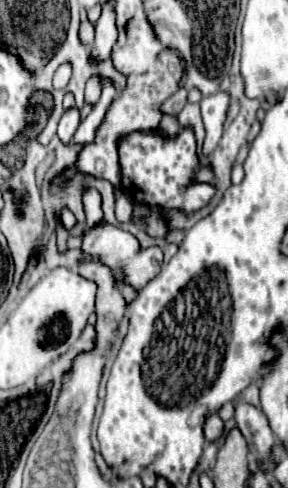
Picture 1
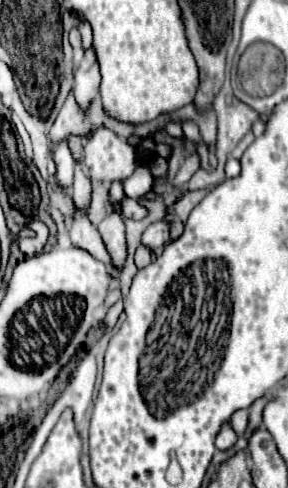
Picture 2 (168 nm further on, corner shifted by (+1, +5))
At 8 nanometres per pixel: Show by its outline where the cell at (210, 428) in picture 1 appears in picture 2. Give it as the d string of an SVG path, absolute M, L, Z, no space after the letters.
M223 425L223 429L219 431L219 435L217 435L217 441L215 441L215 445L217 445L217 449L221 449L221 451L227 451L227 449L231 449L233 445L237 443L237 435L235 435L235 431L231 429L231 425Z

